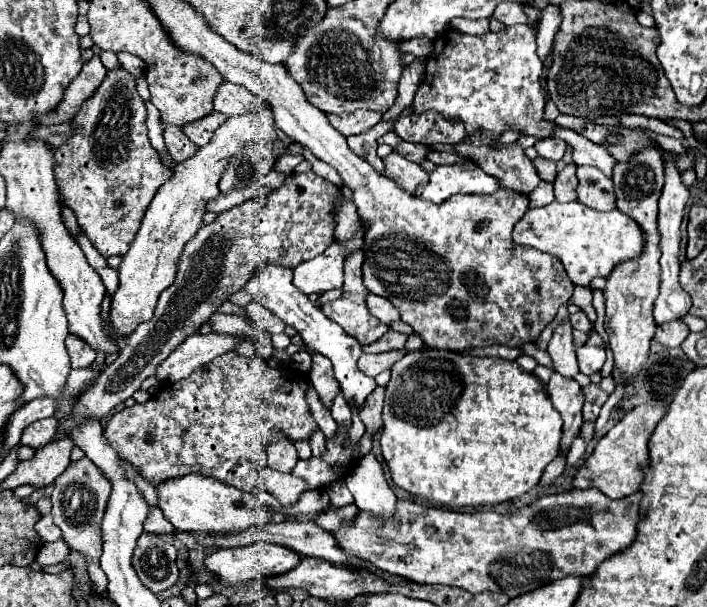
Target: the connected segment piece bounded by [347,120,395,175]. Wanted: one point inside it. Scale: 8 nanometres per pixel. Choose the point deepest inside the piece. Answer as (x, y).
(365, 144)

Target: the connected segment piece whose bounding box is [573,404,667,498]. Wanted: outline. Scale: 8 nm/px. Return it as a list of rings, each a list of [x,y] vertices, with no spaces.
[[[637,406],[625,414],[595,446],[591,458],[577,472],[573,486],[575,488],[599,488],[609,498],[625,498],[639,490],[645,478],[645,470],[651,466],[649,462],[649,436],[655,430],[655,422],[659,422],[667,414],[665,406]]]

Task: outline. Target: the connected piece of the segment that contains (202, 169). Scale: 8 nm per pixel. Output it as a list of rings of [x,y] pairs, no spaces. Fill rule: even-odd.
[[[263,102],[263,108],[251,114],[229,116],[215,130],[211,142],[197,148],[197,152],[185,162],[177,164],[167,184],[163,184],[157,190],[155,198],[151,200],[141,220],[141,228],[135,240],[131,242],[129,252],[123,256],[123,262],[119,266],[119,288],[111,298],[111,310],[109,310],[111,326],[119,336],[127,338],[129,334],[133,334],[135,326],[153,318],[159,294],[167,290],[175,280],[177,262],[185,244],[203,224],[207,202],[211,202],[211,198],[217,198],[219,194],[217,184],[227,168],[229,158],[243,152],[243,146],[249,142],[261,142],[261,144],[277,142],[277,126],[273,122],[273,110],[269,102]]]

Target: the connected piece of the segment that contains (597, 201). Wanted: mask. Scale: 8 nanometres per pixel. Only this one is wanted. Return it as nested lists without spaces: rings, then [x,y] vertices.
[[[577,166],[579,202],[595,210],[615,210],[615,186],[601,170],[593,166]]]

